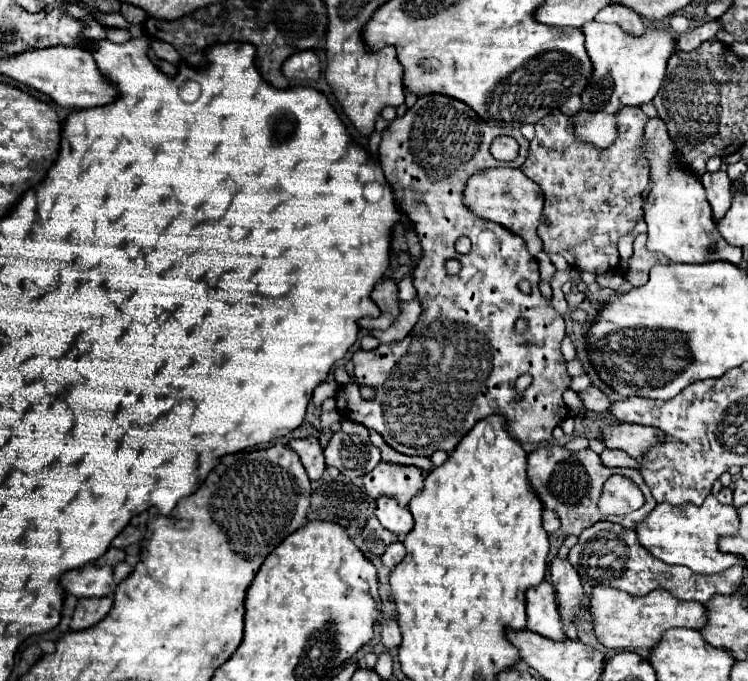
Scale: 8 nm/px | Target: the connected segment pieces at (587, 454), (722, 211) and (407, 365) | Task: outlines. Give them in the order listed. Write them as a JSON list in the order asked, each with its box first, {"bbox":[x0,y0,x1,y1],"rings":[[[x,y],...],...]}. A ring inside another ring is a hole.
[{"bbox":[528,445,640,535],"rings":[[[546,445],[536,449],[534,453],[528,455],[528,479],[532,487],[536,489],[540,501],[544,503],[546,509],[558,513],[562,521],[562,531],[566,535],[580,535],[586,527],[594,525],[596,521],[610,519],[598,511],[598,497],[602,483],[612,475],[628,475],[628,477],[640,477],[638,469],[624,469],[624,467],[606,467],[600,461],[600,455],[594,453],[590,447],[582,451],[568,451],[566,447],[560,445]]]},{"bbox":[700,171,732,221],"rings":[[[706,171],[700,177],[700,181],[706,187],[706,197],[708,203],[712,205],[714,219],[716,221],[722,219],[728,213],[728,207],[732,203],[732,181],[728,179],[726,171],[716,171],[716,173]]]},{"bbox":[336,93,572,457],"rings":[[[440,93],[420,95],[402,117],[390,121],[382,131],[380,165],[388,185],[394,189],[400,211],[406,213],[414,223],[424,249],[424,255],[412,273],[414,287],[422,303],[422,315],[414,325],[414,331],[408,333],[402,341],[378,345],[372,351],[358,349],[352,355],[354,379],[358,379],[358,383],[348,383],[338,391],[336,407],[342,417],[354,423],[362,423],[368,429],[376,429],[392,449],[404,455],[428,457],[438,449],[450,453],[458,441],[476,425],[476,421],[492,413],[502,413],[508,417],[508,431],[520,443],[552,441],[552,429],[568,417],[568,407],[562,399],[562,393],[570,387],[572,377],[560,353],[560,341],[566,335],[564,319],[554,311],[554,307],[542,297],[538,289],[538,261],[528,253],[524,239],[512,235],[512,231],[500,227],[498,223],[472,215],[472,211],[468,211],[464,205],[466,181],[476,171],[492,167],[522,167],[526,157],[528,139],[522,137],[520,129],[490,127],[468,105]],[[500,135],[510,135],[520,143],[520,153],[514,161],[502,163],[492,157],[490,143]],[[462,235],[472,239],[472,249],[468,255],[460,255],[454,249],[454,243]],[[446,259],[458,259],[462,263],[460,275],[450,277],[446,273]],[[520,281],[528,281],[532,285],[530,295],[524,295],[518,289]],[[518,317],[528,321],[528,331],[524,335],[514,331]],[[524,373],[532,375],[532,385],[526,389],[520,401],[514,401],[514,383]],[[362,385],[368,385],[376,391],[370,401],[360,397]]]}]

